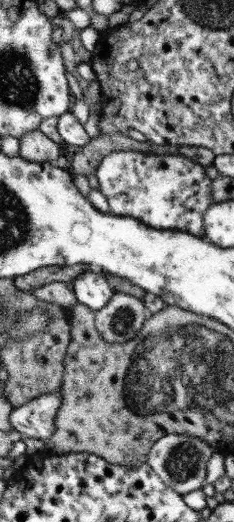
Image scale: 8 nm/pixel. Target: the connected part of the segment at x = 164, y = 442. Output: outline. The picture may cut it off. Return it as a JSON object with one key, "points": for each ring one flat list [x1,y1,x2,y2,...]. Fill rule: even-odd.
{"points":[[174,432,161,436,156,443,153,443,147,455,147,464,164,482,164,485,183,496,206,484,206,463,214,451,210,444,200,438]]}

